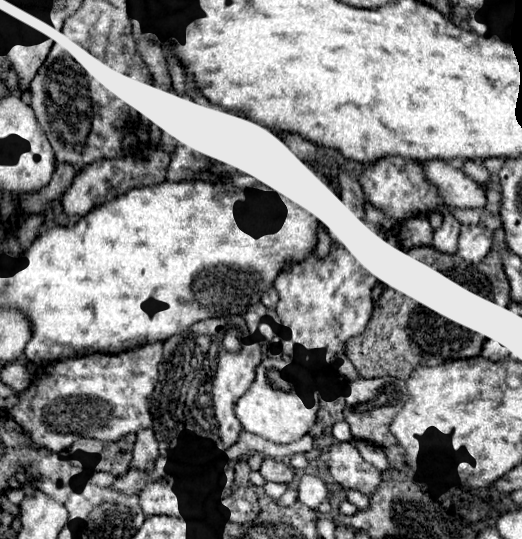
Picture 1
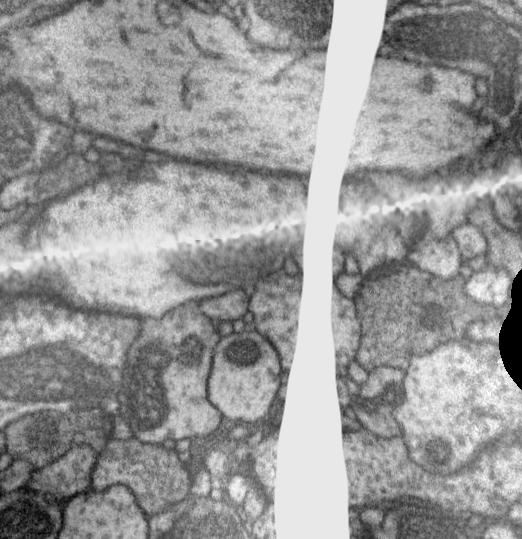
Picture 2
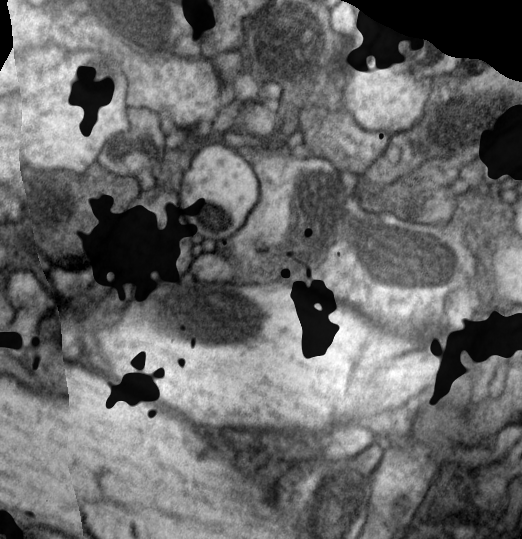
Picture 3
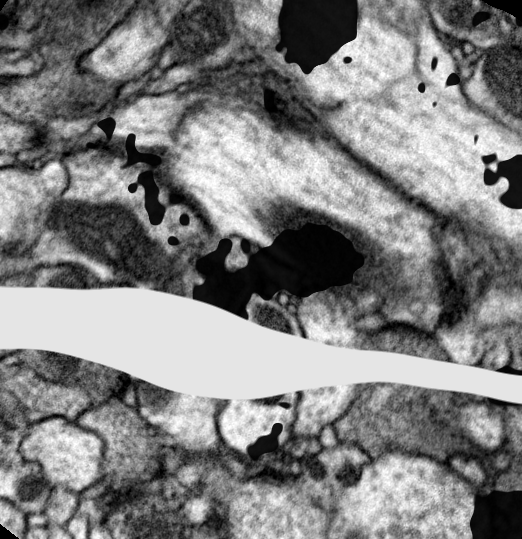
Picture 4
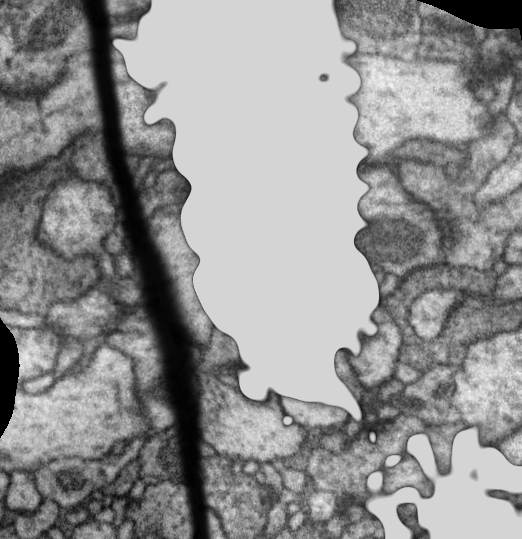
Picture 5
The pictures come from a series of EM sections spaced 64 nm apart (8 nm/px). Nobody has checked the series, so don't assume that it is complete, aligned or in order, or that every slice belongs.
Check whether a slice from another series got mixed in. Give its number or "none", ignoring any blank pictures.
none

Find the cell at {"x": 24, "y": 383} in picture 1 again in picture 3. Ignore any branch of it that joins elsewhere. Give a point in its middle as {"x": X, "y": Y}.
{"x": 460, "y": 305}

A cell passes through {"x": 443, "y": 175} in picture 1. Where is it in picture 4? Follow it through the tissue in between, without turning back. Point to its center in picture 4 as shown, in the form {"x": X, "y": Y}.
{"x": 496, "y": 359}

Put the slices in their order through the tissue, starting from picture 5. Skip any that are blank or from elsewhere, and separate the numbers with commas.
5, 4, 2, 3, 1

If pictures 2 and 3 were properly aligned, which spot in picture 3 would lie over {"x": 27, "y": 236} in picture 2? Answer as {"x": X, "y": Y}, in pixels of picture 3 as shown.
{"x": 355, "y": 397}

